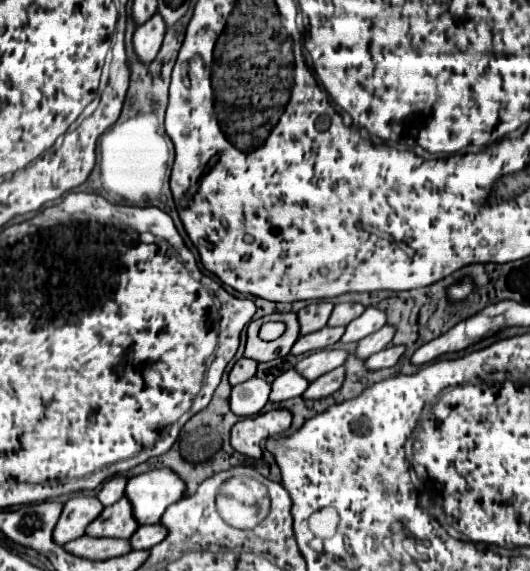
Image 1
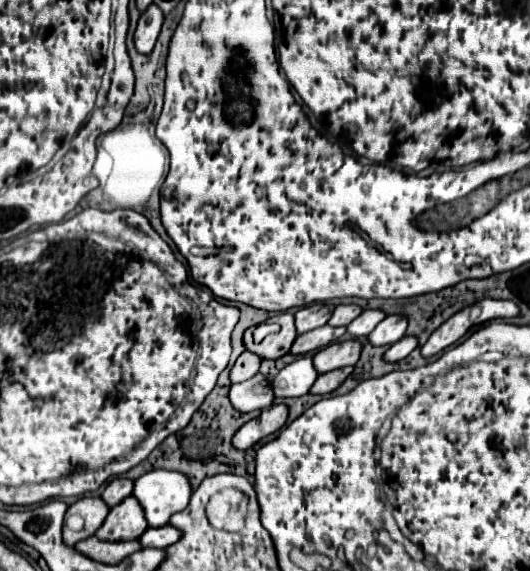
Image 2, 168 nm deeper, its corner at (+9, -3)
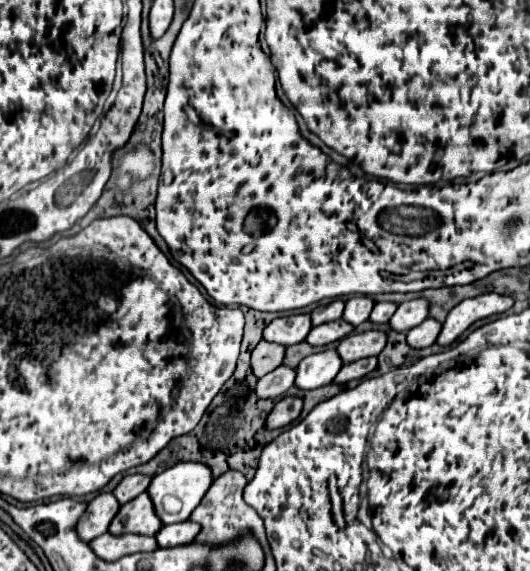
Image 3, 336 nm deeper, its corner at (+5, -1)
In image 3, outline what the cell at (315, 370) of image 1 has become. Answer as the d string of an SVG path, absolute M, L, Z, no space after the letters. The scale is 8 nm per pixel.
M377 330L361 332L361 334L349 334L337 344L337 354L343 360L343 364L377 356L385 346L385 334Z

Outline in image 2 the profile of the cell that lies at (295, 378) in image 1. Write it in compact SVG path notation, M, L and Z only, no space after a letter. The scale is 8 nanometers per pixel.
M301 356L295 362L287 364L275 378L273 378L273 390L277 398L287 398L287 396L305 396L313 382L317 380L317 370L313 366L313 358Z

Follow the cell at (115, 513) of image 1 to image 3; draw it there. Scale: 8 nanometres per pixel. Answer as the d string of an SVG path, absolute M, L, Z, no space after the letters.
M143 492L119 508L119 512L115 514L115 518L109 526L109 532L111 534L133 532L133 534L141 534L141 536L155 536L161 526L163 524L155 516L151 498L147 496L147 492Z

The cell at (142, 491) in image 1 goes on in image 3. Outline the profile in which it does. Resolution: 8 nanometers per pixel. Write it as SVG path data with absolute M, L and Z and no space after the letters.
M177 462L175 466L167 468L165 472L153 476L153 480L147 488L147 494L153 500L153 506L155 506L159 520L163 524L185 522L191 516L191 512L199 506L203 494L211 486L211 480L213 480L211 470L201 462Z

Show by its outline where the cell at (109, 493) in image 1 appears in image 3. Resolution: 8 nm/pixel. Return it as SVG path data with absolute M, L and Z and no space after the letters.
M133 474L133 476L125 476L113 490L115 498L119 504L125 504L129 500L133 500L135 496L139 496L141 492L147 490L147 484L151 482L151 476L143 476L143 474Z

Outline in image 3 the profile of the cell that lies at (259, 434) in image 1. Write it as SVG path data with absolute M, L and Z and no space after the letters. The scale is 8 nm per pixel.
M283 396L275 408L271 410L271 414L265 420L265 428L273 430L273 428L283 428L287 424L291 424L293 420L297 420L297 416L301 414L301 406L303 402L299 398L293 396Z

